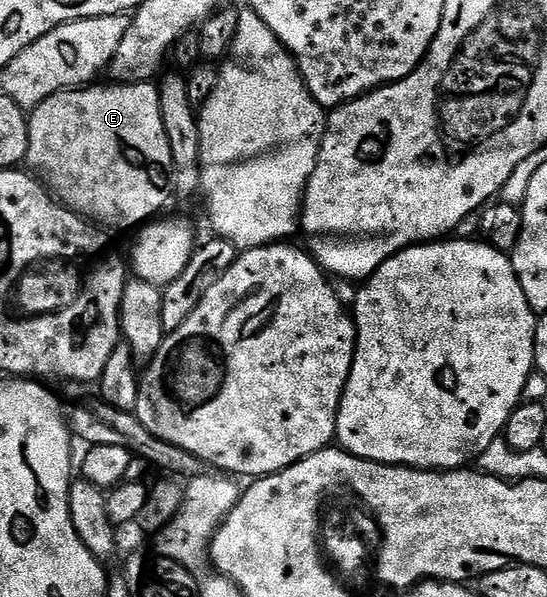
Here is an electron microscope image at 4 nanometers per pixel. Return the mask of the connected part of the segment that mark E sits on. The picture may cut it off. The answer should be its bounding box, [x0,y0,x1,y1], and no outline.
[26,82,174,231]

